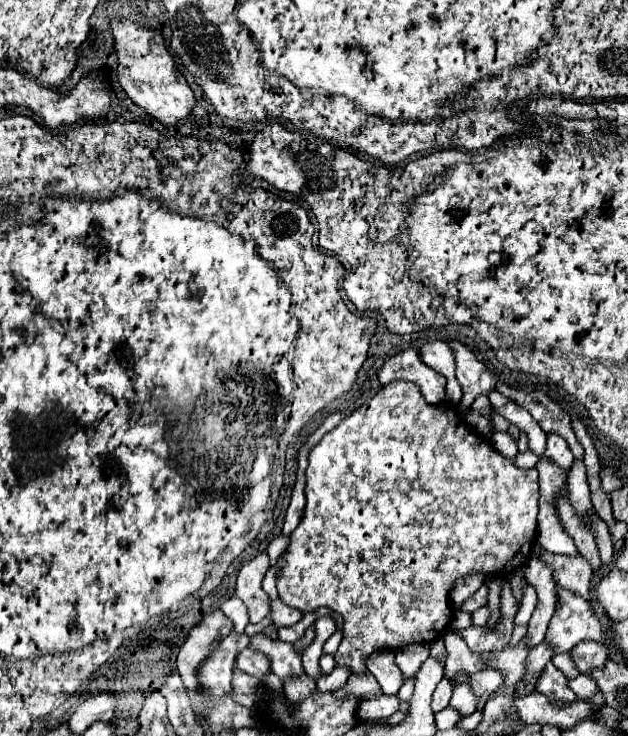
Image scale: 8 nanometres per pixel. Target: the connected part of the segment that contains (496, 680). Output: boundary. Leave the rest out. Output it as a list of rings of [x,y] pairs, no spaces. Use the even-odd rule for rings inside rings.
[[[480,671],[470,677],[472,691],[478,695],[478,699],[482,699],[482,703],[478,703],[478,707],[476,707],[476,711],[484,709],[486,697],[492,695],[500,687],[500,683],[502,683],[502,675],[498,671]]]

